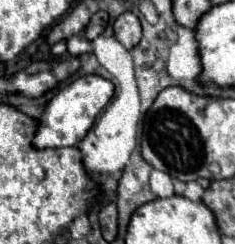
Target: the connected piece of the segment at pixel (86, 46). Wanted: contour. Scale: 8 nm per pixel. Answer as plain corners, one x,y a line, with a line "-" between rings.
71,37
67,41
67,51
71,55
83,55
83,53
91,53
93,51
93,43
87,41
85,37

